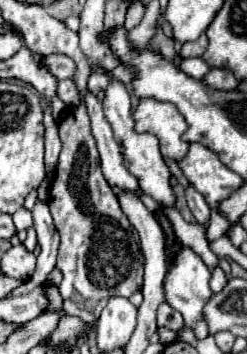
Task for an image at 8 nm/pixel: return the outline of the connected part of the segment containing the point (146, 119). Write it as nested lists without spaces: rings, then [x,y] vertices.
[[[142,99],[134,113],[136,131],[152,133],[160,139],[160,151],[170,159],[184,159],[190,143],[182,141],[182,133],[188,129],[186,119],[172,103],[164,103],[158,99]]]

